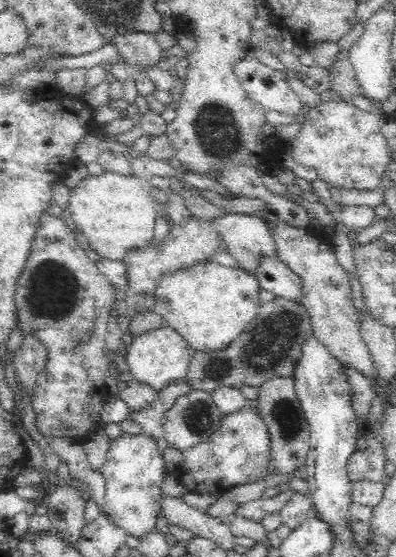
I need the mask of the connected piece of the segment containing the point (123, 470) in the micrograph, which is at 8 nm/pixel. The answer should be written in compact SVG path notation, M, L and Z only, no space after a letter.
M124 433L111 441L106 462L99 469L105 478L105 505L101 511L107 511L107 515L131 539L140 539L145 533L156 530L161 503L167 496L161 489L165 470L165 462L157 450L156 440L147 434Z

